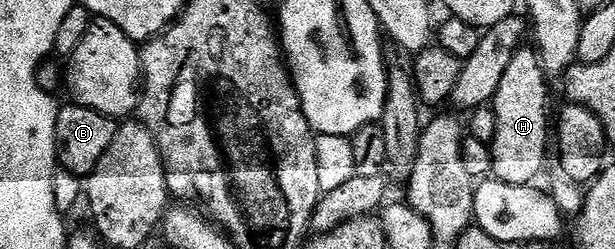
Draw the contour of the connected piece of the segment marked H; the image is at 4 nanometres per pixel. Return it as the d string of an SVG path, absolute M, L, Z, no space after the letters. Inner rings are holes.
M521 47L513 54L510 66L506 66L506 74L502 74L502 82L498 86L494 101L498 130L490 145L491 175L507 184L531 185L535 181L532 179L544 168L544 159L548 156L548 140L550 144L550 128L548 132L550 80L544 75L539 51L529 48Z

